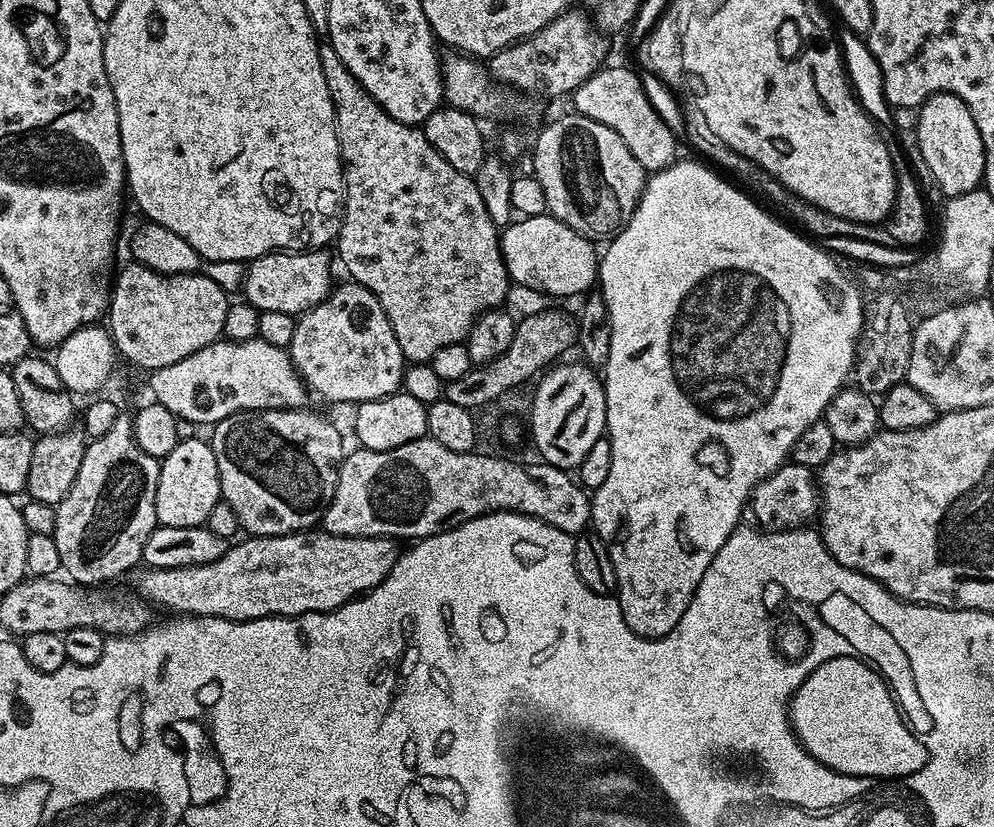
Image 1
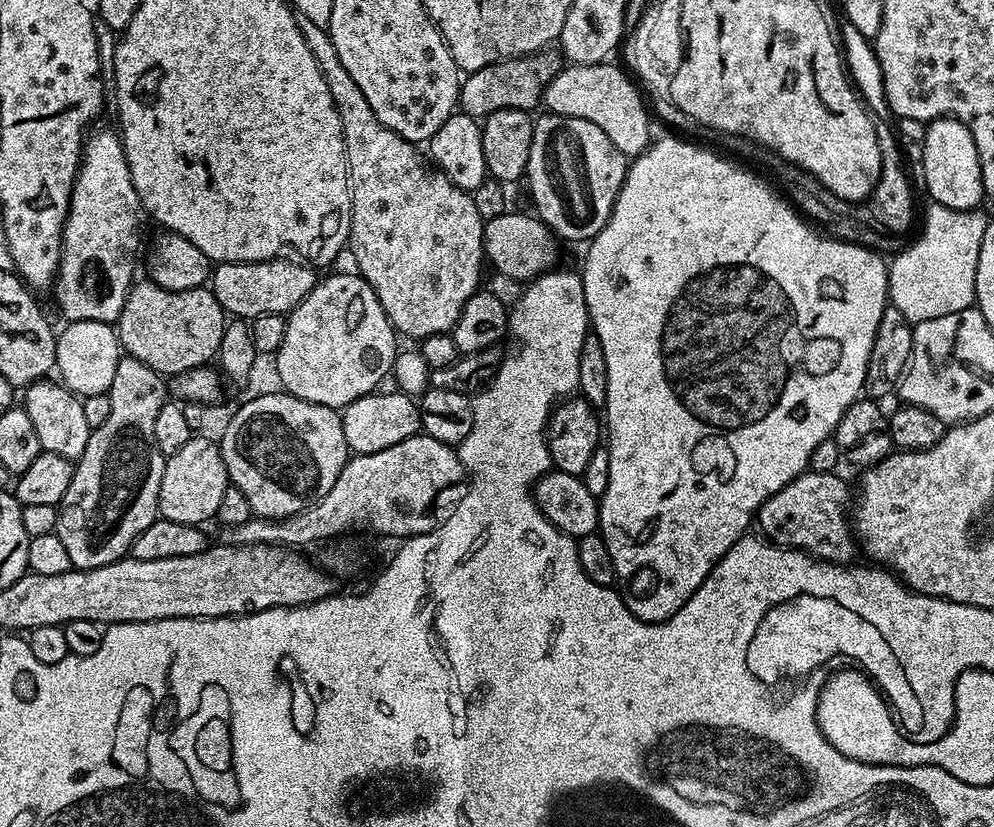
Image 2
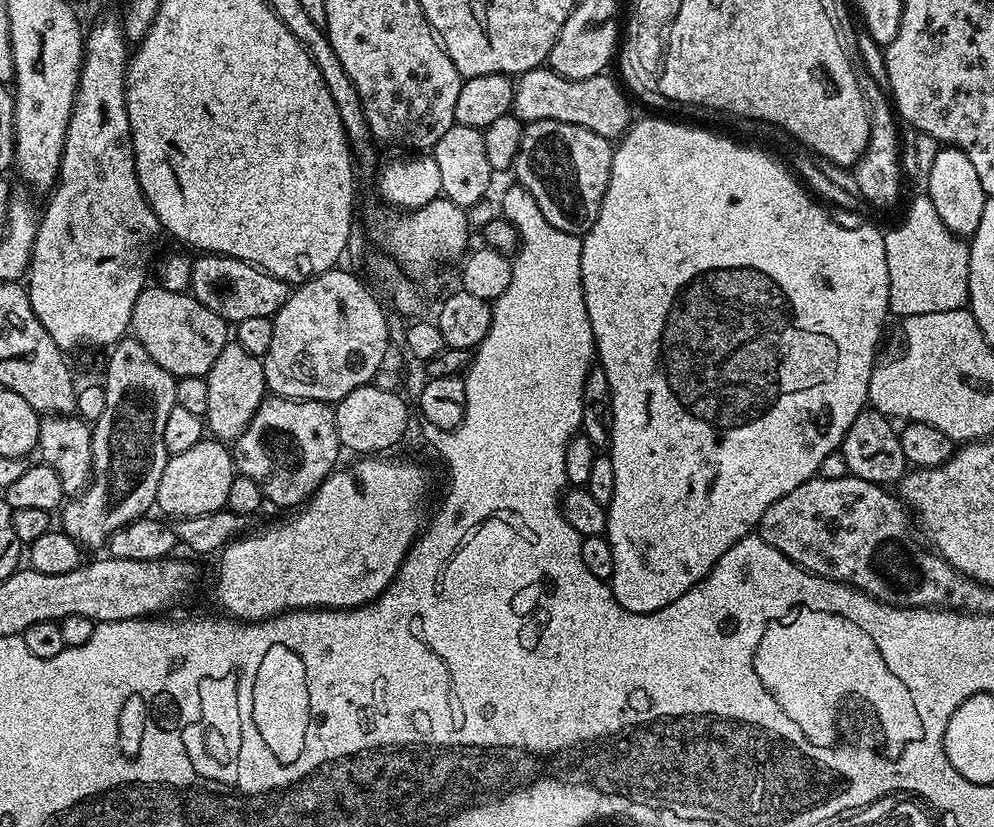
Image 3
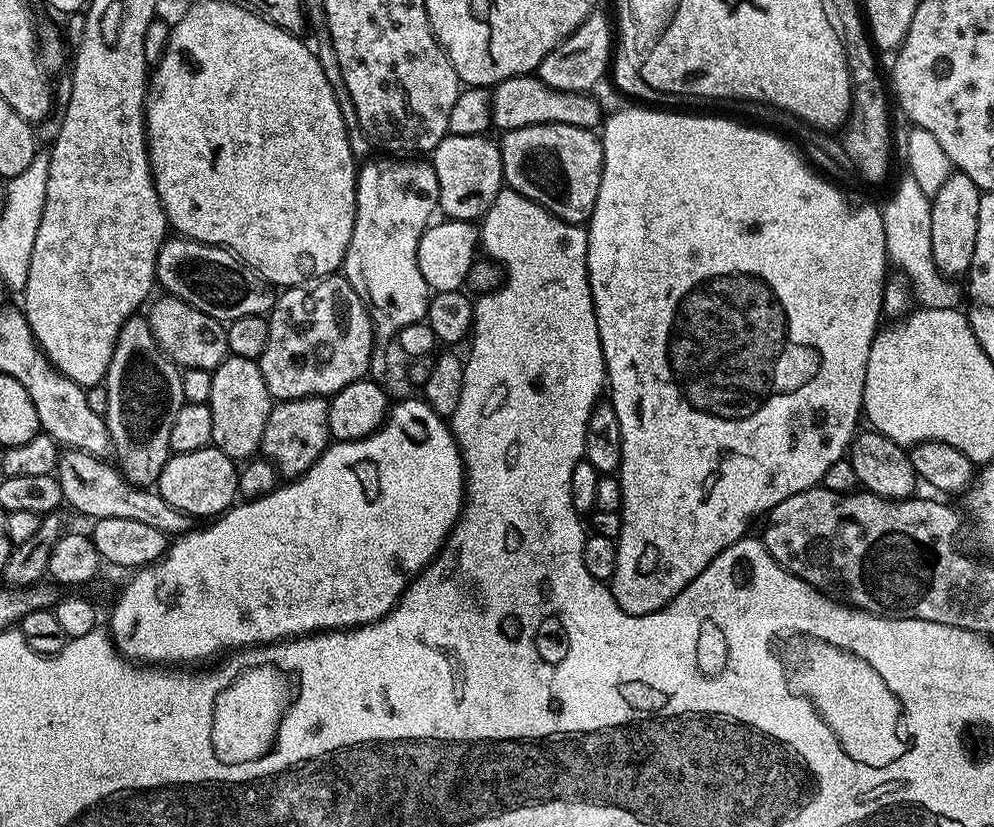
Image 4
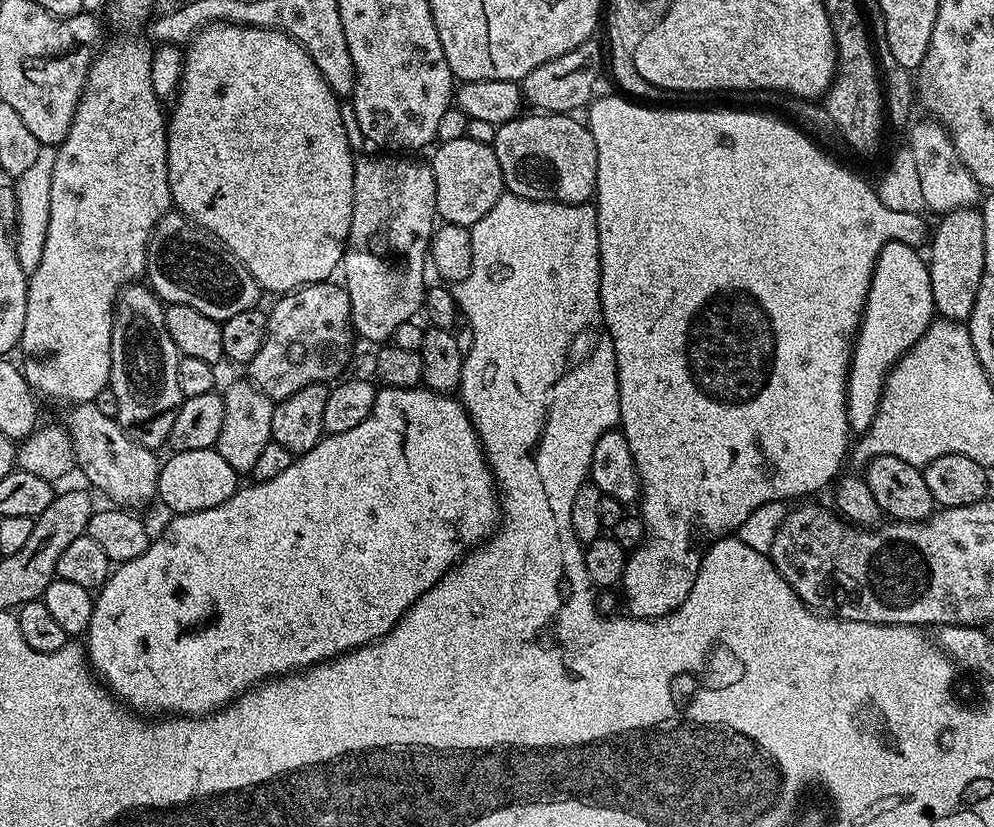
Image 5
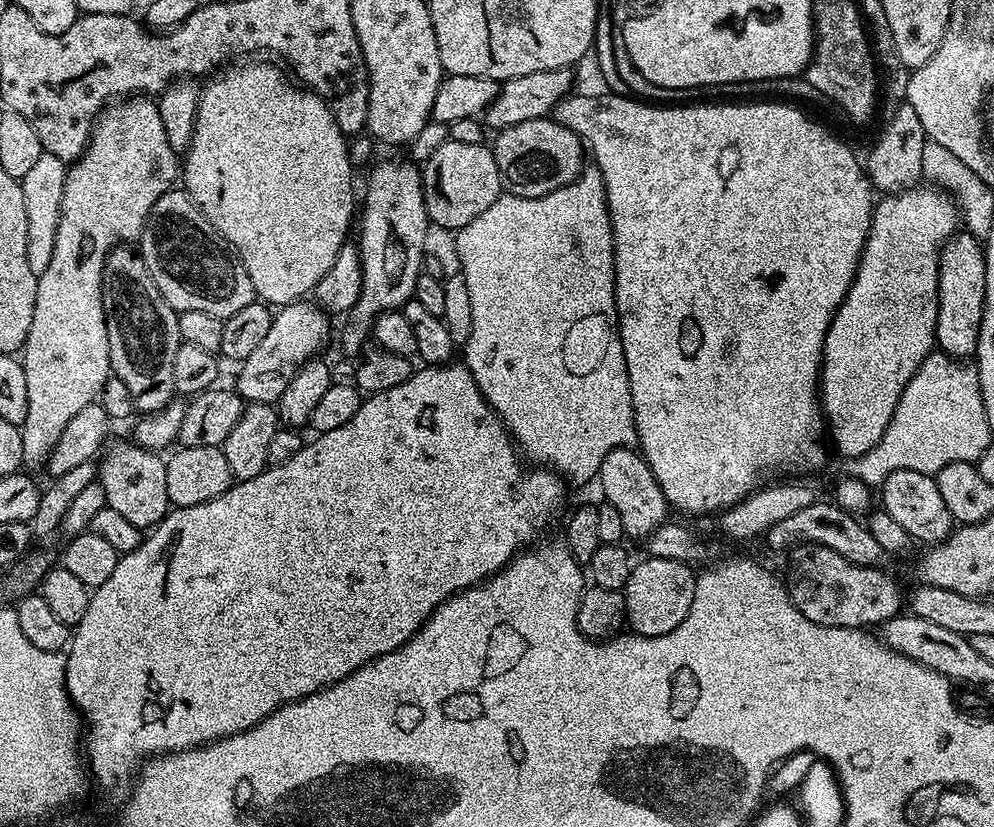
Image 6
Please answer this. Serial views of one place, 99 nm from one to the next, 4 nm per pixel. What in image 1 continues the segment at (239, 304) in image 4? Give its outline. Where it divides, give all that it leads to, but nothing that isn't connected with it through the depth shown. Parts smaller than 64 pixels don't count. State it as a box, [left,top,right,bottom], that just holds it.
[242,250,334,314]

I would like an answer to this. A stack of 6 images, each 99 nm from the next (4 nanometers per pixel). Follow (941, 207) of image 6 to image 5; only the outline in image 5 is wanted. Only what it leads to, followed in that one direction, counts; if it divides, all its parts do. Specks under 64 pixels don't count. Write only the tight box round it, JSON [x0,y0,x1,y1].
[848,240,937,434]

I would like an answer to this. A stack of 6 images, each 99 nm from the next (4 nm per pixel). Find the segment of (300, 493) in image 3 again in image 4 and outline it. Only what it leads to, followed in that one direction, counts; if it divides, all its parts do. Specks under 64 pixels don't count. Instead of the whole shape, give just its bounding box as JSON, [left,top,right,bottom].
[260,396,328,478]

